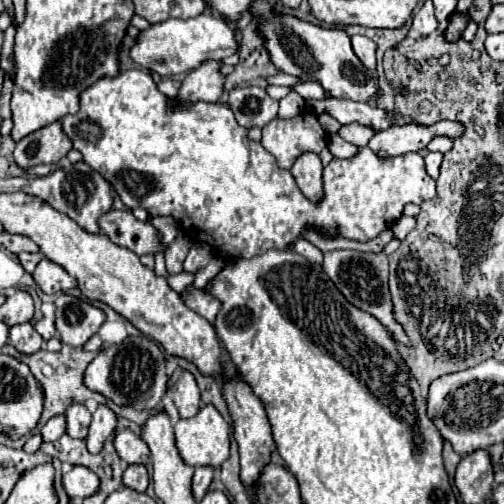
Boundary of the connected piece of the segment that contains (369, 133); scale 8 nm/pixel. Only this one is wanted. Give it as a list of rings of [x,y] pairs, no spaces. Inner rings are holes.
[[[351,122],[347,126],[341,126],[339,136],[345,142],[351,142],[355,146],[367,146],[367,142],[373,138],[375,130],[371,130],[371,126],[359,126],[359,122]]]

